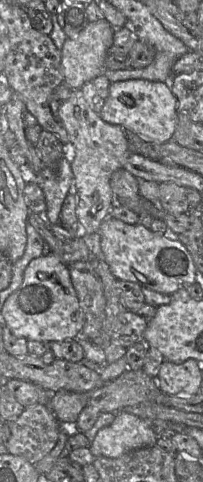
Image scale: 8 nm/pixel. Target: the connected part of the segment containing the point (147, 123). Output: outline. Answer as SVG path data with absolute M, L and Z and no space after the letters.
M131 79L112 82L109 95L99 113L102 120L118 125L152 143L163 144L172 140L177 127L177 99L164 82Z

